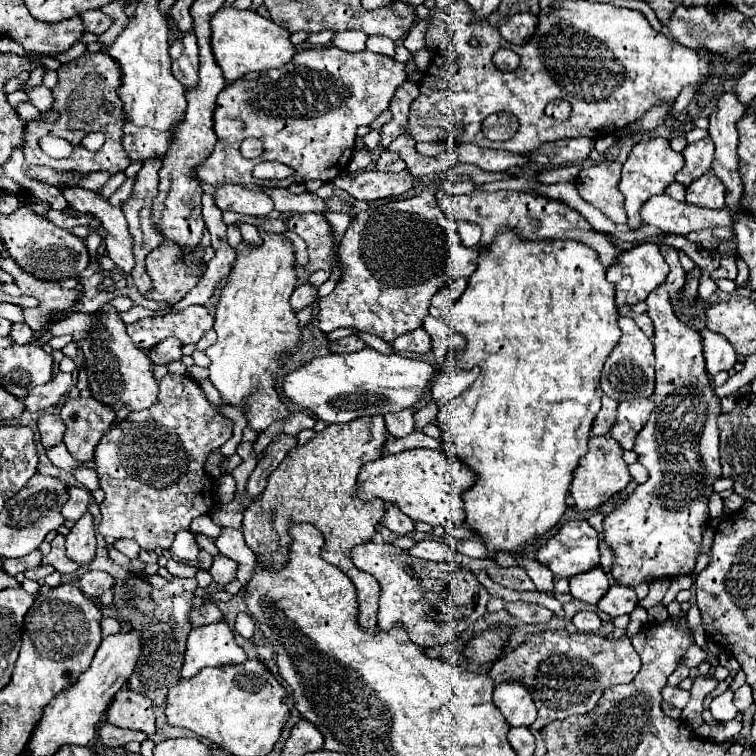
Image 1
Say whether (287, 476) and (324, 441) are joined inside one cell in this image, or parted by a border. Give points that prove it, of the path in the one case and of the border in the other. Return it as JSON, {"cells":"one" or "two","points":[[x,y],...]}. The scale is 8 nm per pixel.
{"cells":"one","points":[[296,463]]}

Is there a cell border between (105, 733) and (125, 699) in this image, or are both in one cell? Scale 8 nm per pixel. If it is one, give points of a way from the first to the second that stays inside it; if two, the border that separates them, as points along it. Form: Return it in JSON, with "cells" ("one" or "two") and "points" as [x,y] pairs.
{"cells":"two","points":[[107,722],[116,725],[116,727],[143,731],[149,736]]}

